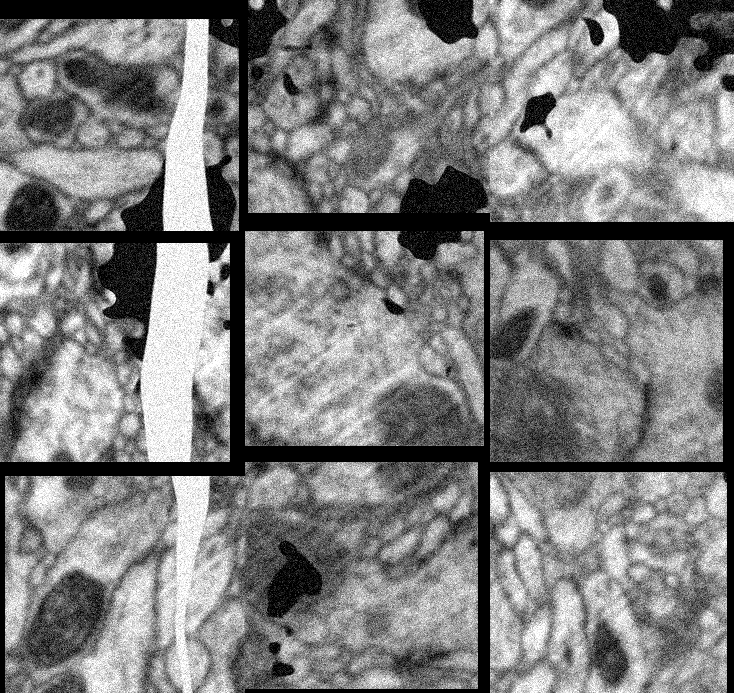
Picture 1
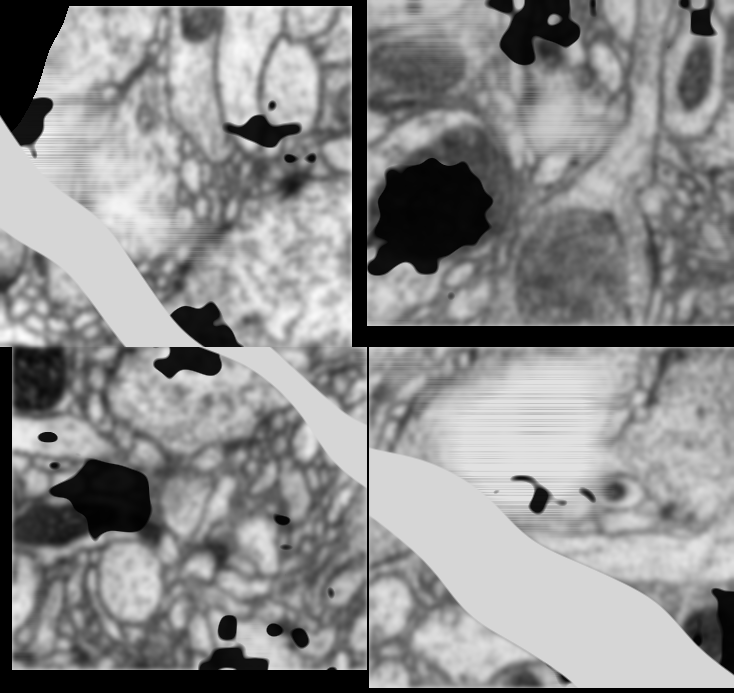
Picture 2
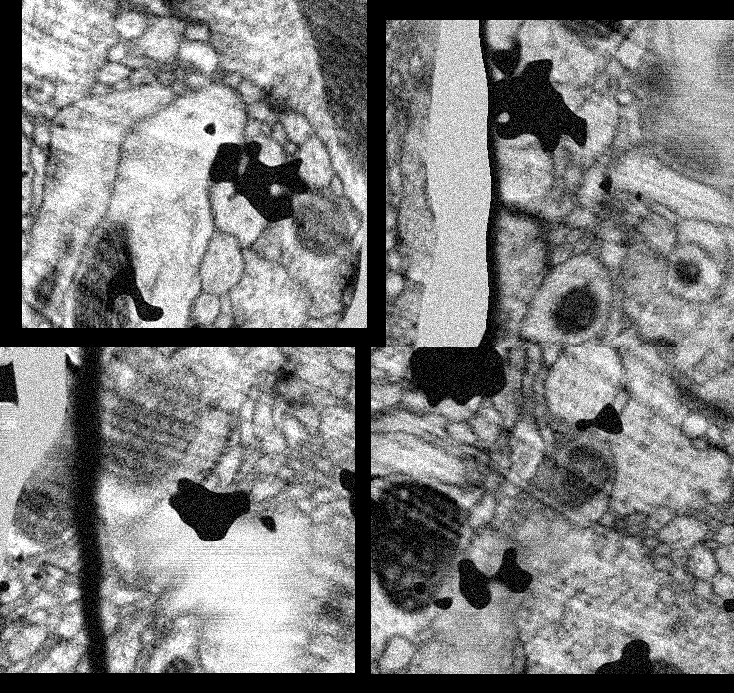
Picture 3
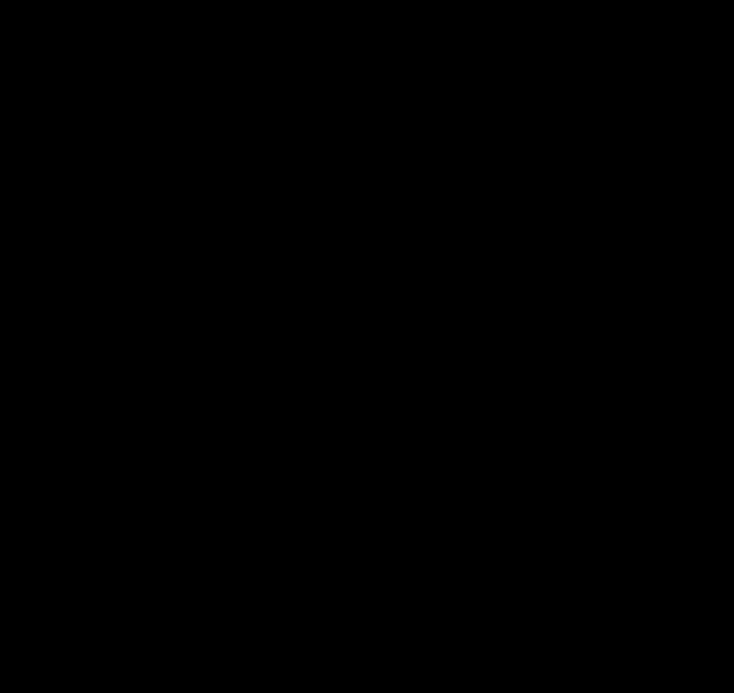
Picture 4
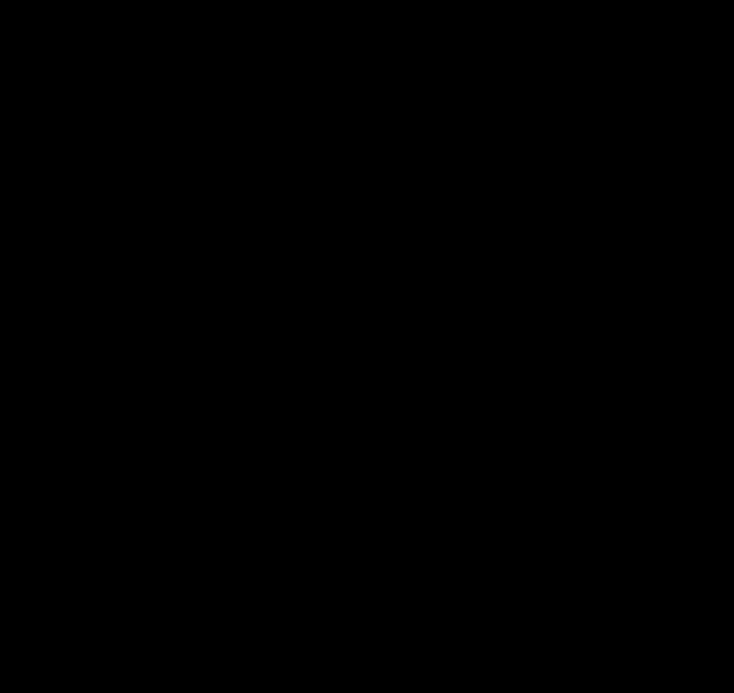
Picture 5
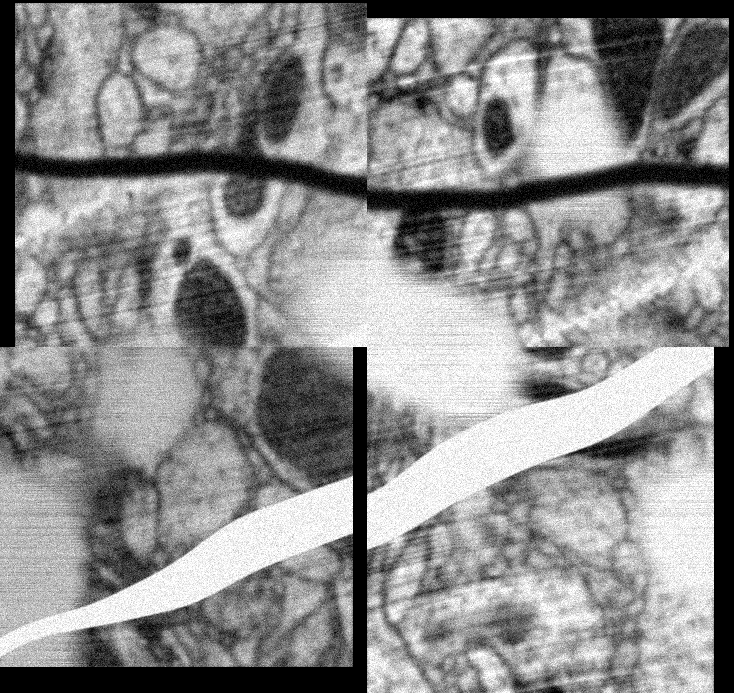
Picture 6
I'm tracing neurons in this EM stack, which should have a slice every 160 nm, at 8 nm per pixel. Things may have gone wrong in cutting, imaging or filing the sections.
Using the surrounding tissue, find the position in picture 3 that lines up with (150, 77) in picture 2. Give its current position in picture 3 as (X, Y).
(37, 118)

